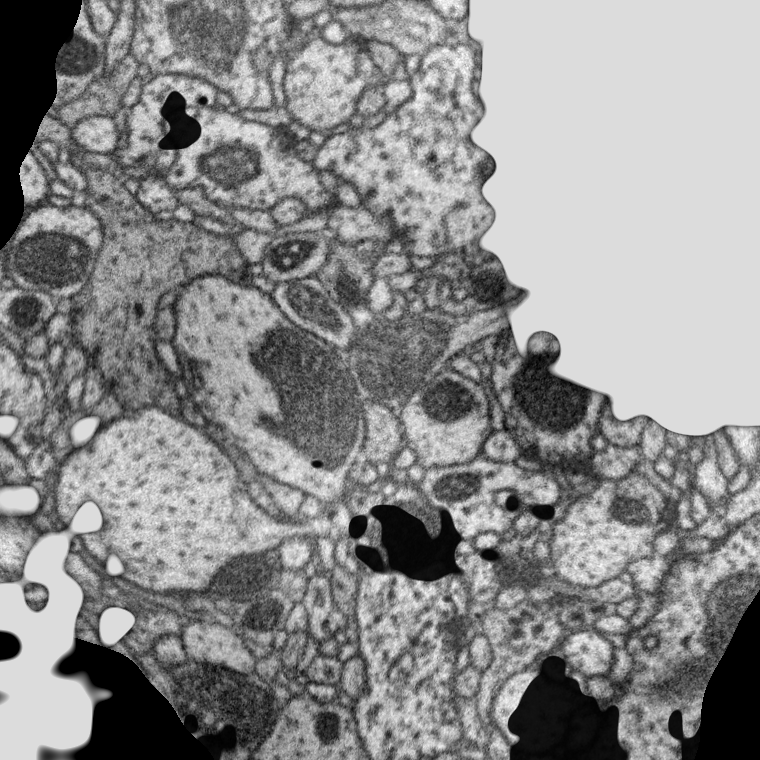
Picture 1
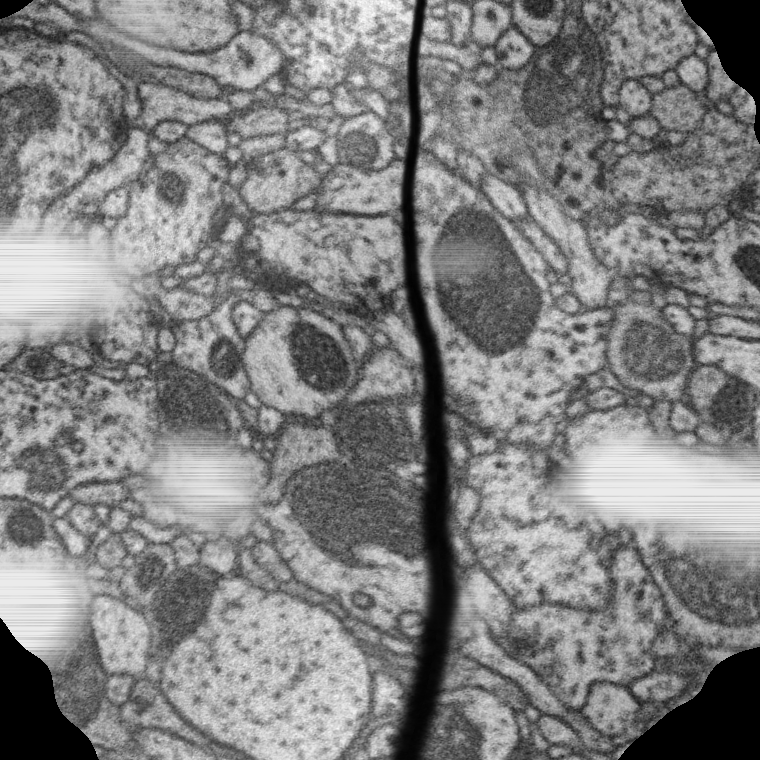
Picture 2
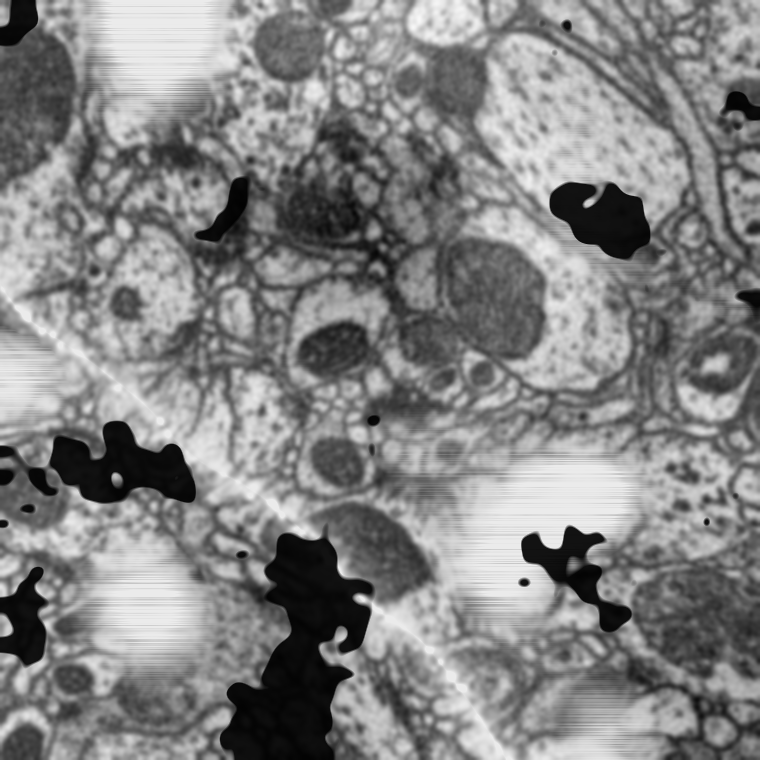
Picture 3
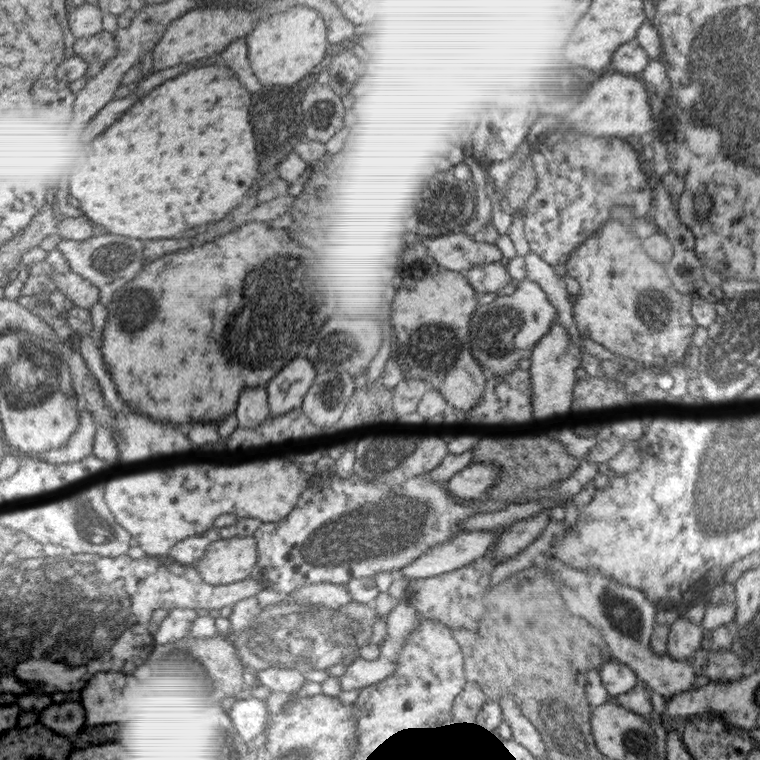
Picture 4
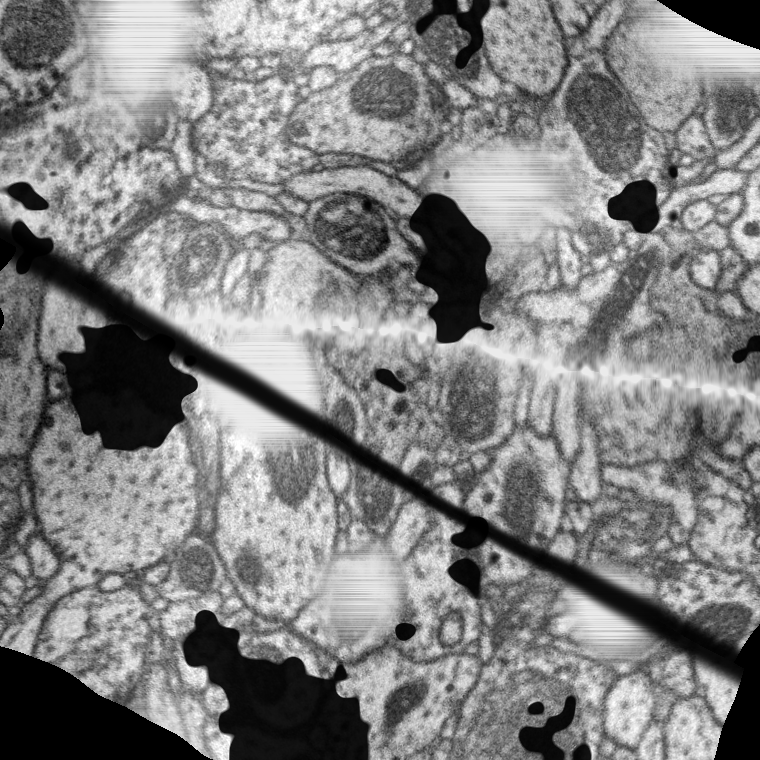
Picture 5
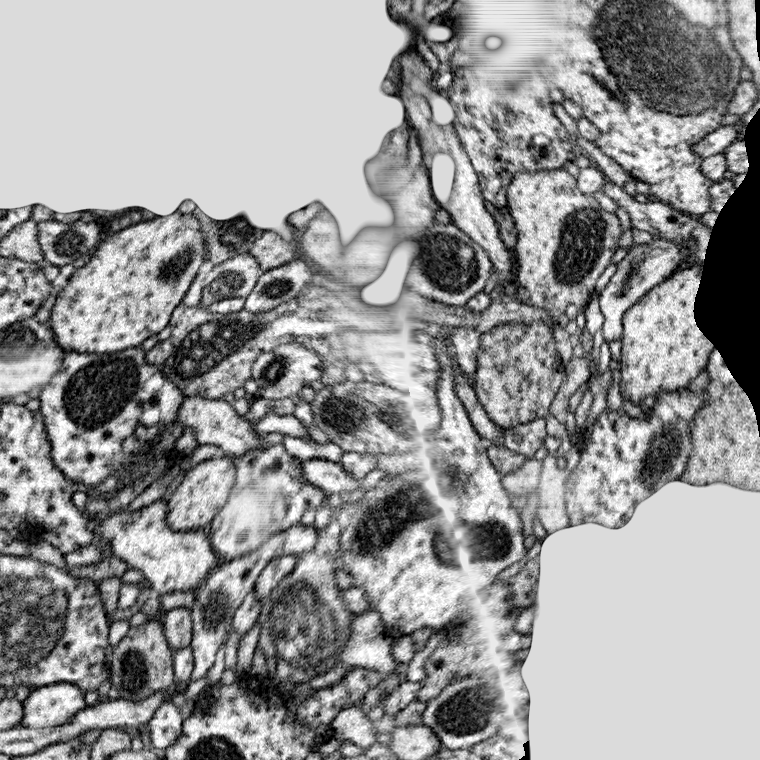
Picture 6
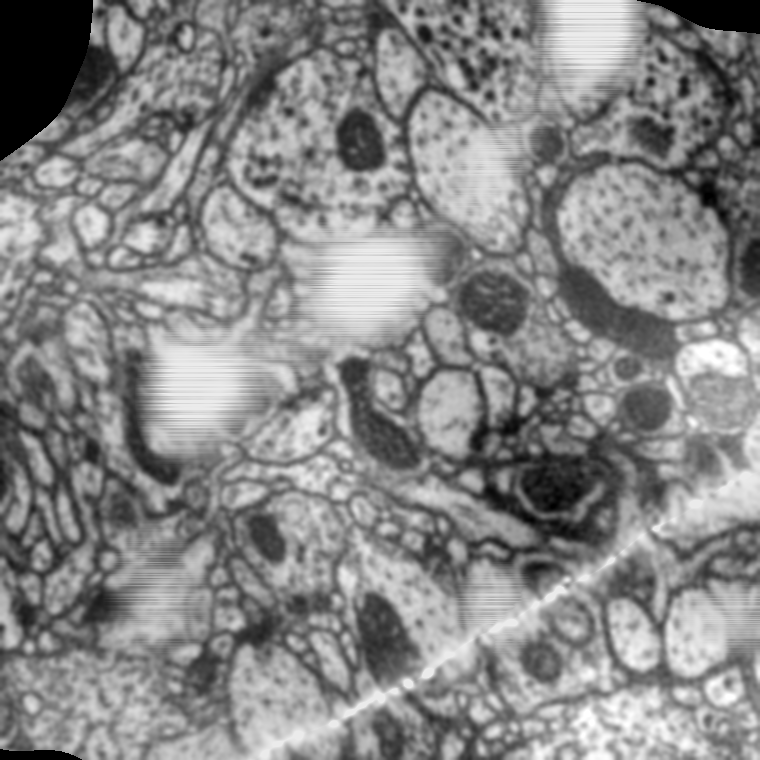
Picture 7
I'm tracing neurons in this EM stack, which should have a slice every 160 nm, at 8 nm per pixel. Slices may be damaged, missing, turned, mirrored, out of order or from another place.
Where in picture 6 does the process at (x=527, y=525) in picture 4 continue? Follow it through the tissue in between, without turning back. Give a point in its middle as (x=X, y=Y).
(x=527, y=479)

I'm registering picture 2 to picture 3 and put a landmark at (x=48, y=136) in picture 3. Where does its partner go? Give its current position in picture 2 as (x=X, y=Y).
(x=15, y=213)

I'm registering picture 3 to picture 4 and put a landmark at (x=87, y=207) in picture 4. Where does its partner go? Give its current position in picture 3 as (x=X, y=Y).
(x=673, y=209)

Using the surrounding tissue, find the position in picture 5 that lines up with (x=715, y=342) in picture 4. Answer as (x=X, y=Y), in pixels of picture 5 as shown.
(x=429, y=39)

